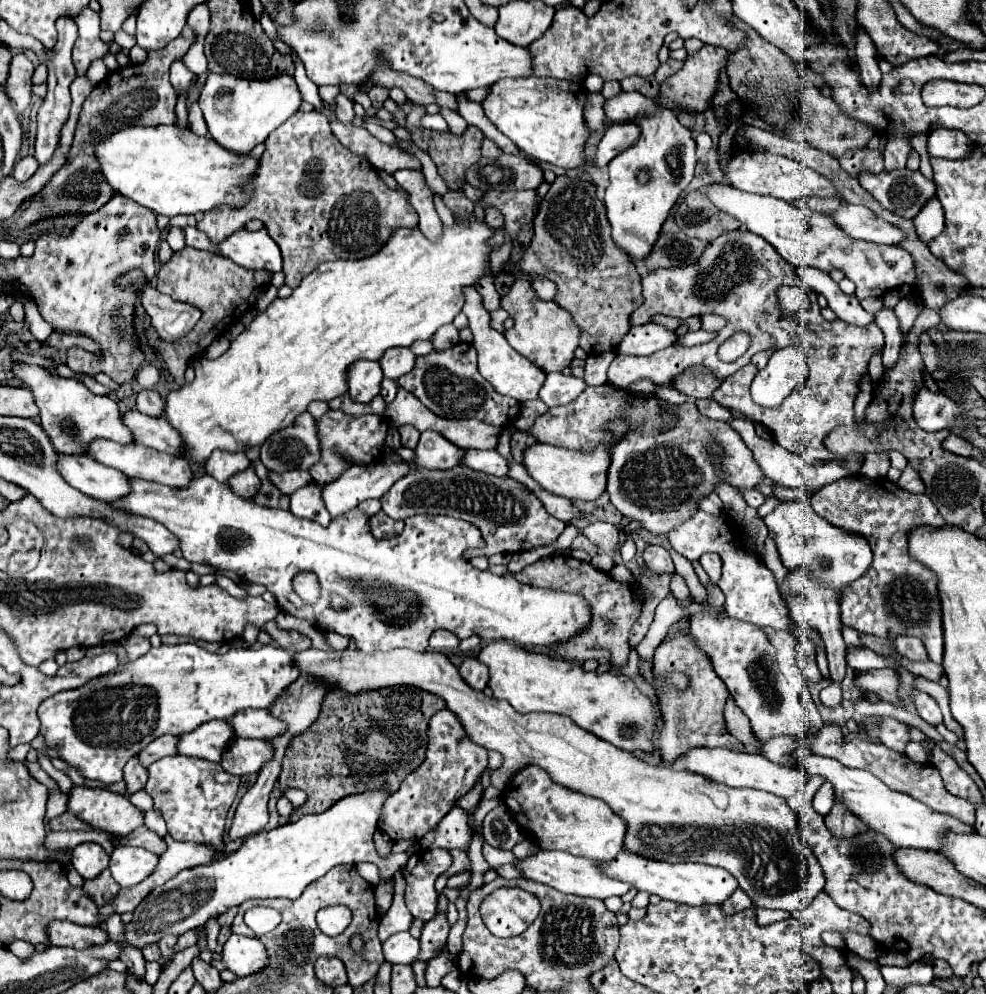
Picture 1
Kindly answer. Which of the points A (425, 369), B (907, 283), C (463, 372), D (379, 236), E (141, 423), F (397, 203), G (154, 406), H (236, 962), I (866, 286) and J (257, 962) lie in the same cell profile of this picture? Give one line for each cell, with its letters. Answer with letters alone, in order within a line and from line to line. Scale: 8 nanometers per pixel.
A C
B I
D F
E
G
H J

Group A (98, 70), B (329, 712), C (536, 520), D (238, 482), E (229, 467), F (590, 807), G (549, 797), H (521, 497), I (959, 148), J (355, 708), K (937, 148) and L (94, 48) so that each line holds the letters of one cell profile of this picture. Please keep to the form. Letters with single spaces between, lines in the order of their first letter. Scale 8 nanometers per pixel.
A
B J
C H
D
E
F G
I K
L

